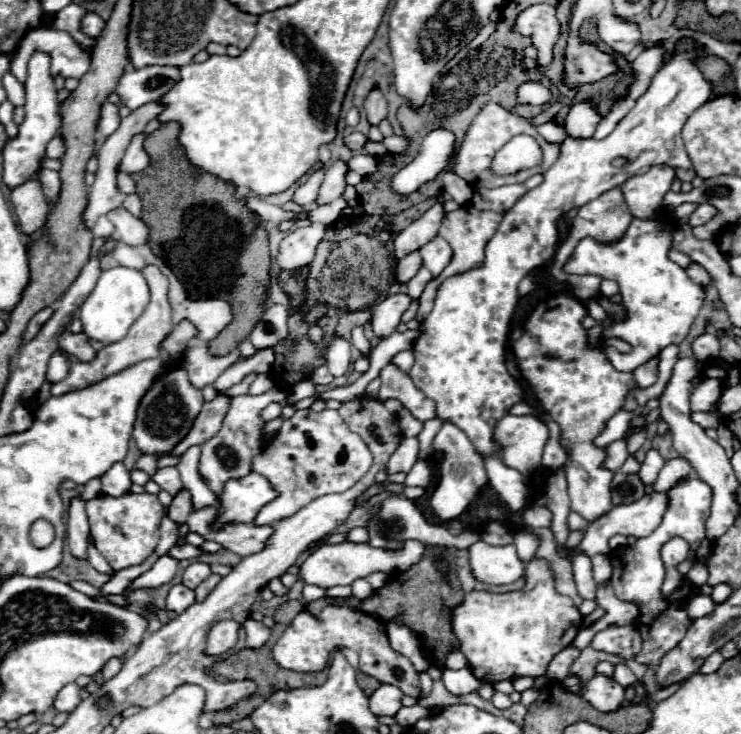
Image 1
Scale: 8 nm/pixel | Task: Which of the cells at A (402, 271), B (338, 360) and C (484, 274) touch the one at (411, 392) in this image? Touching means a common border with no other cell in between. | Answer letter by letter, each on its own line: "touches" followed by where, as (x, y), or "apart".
A: apart
B: apart
C: touches (421, 391)

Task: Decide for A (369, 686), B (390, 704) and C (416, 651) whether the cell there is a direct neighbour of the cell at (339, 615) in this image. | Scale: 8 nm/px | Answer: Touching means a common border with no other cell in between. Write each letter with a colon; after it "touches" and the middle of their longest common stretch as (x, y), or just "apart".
A: touches (370, 676)
B: touches (394, 685)
C: touches (397, 651)

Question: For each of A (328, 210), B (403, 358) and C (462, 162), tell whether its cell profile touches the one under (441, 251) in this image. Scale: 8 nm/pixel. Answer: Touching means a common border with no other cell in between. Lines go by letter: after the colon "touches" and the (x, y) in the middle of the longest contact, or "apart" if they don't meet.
A: apart
B: apart
C: apart

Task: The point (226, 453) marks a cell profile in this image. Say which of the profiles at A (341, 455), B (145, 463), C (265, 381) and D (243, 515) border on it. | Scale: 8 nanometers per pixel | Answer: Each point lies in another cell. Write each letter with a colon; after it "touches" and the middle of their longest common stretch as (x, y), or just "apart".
A: touches (253, 459)
B: apart
C: touches (261, 393)
D: touches (234, 479)

